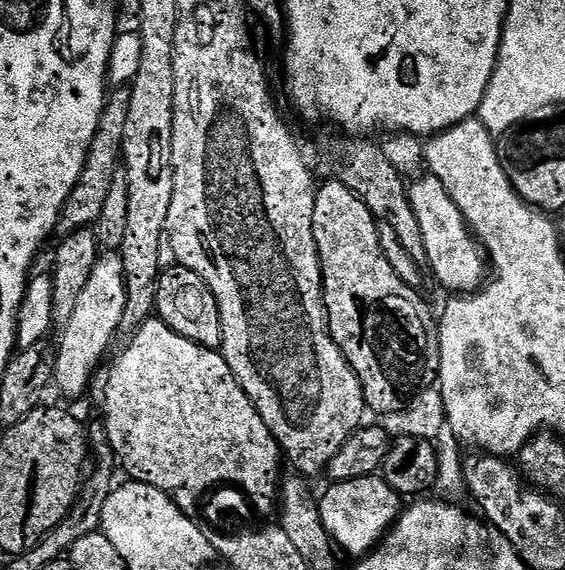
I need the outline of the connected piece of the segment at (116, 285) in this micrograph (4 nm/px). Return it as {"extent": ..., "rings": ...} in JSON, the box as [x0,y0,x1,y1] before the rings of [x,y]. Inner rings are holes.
{"extent":[53,254,126,400],"rings":[[[115,254],[100,255],[93,266],[93,274],[89,274],[89,283],[85,285],[85,290],[81,290],[81,298],[77,298],[77,310],[73,310],[73,318],[69,318],[62,329],[63,337],[57,340],[53,384],[59,387],[61,395],[71,400],[86,392],[88,395],[93,377],[104,363],[103,355],[110,350],[111,343],[117,337],[126,301],[122,259]]]}

